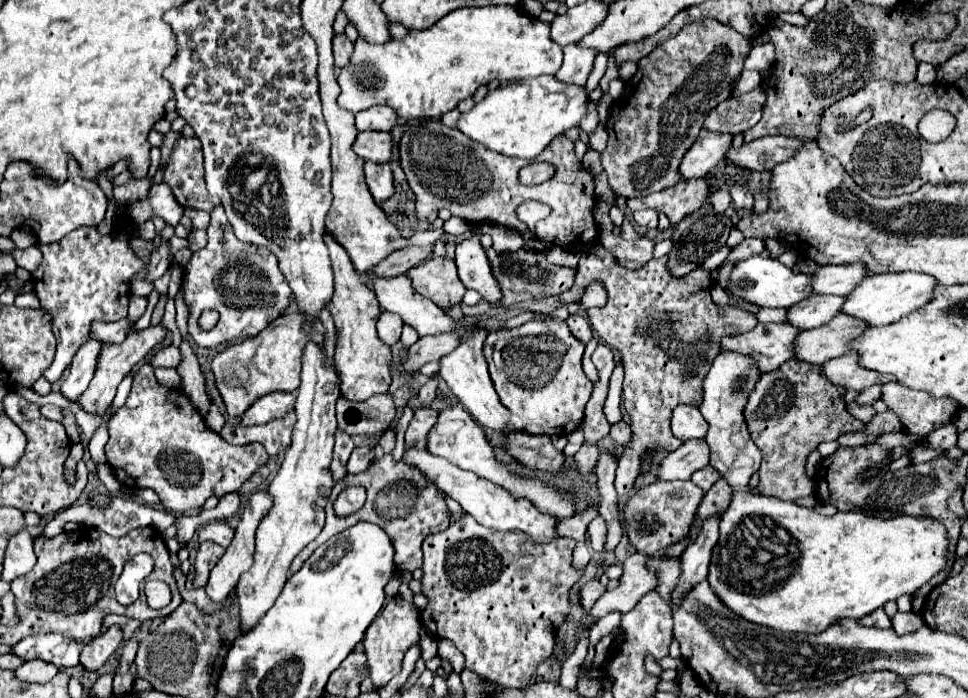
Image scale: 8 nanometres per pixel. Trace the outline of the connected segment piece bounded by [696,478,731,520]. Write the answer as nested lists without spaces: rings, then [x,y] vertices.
[[[721,478],[710,488],[706,496],[704,496],[704,500],[702,500],[700,508],[698,508],[696,520],[704,520],[704,518],[708,518],[712,514],[722,517],[730,502],[730,486]]]

